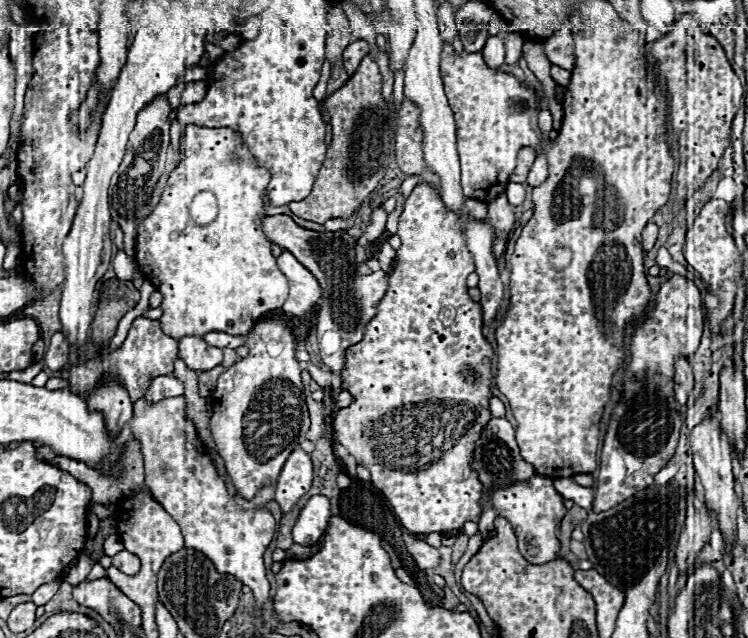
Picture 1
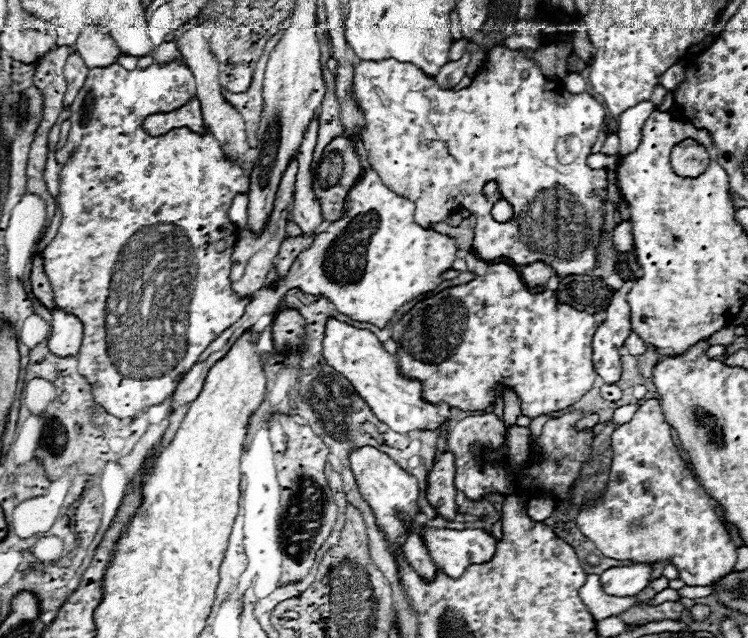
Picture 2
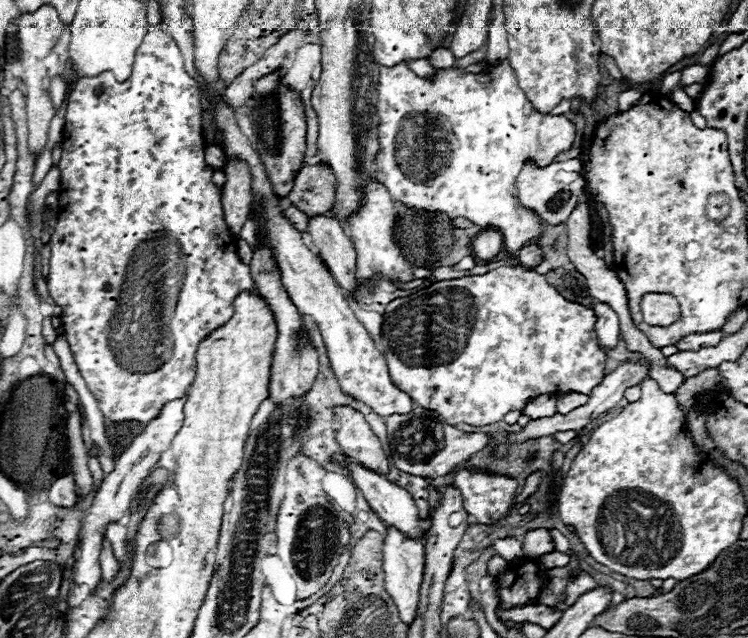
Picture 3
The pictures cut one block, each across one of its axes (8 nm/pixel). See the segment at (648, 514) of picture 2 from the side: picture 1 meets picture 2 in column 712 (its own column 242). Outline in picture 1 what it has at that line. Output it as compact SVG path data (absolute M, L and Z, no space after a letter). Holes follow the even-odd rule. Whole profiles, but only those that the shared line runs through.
M182 396L164 398L152 404L148 404L146 398L136 400L134 416L128 426L134 438L142 444L146 484L152 490L154 500L180 524L186 548L204 552L220 572L228 572L242 584L250 586L258 604L266 602L270 598L270 584L266 580L262 554L272 542L276 520L264 504L274 500L276 484L262 488L252 500L230 496L210 454L200 442L194 424L186 416Z

